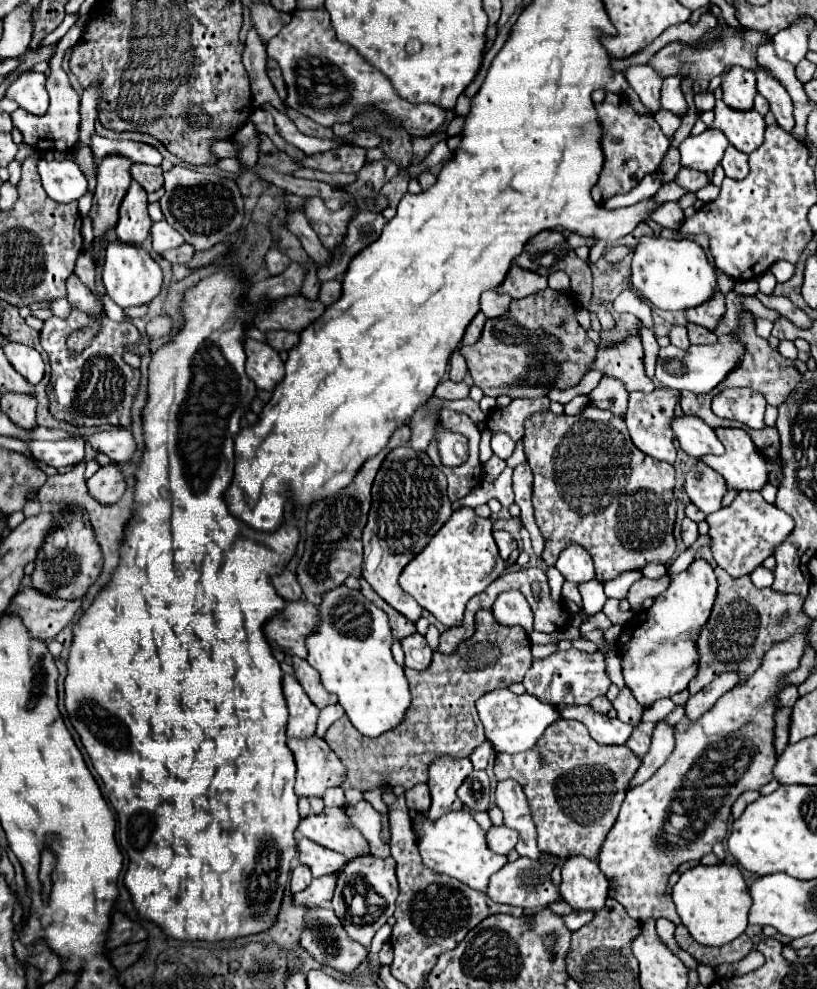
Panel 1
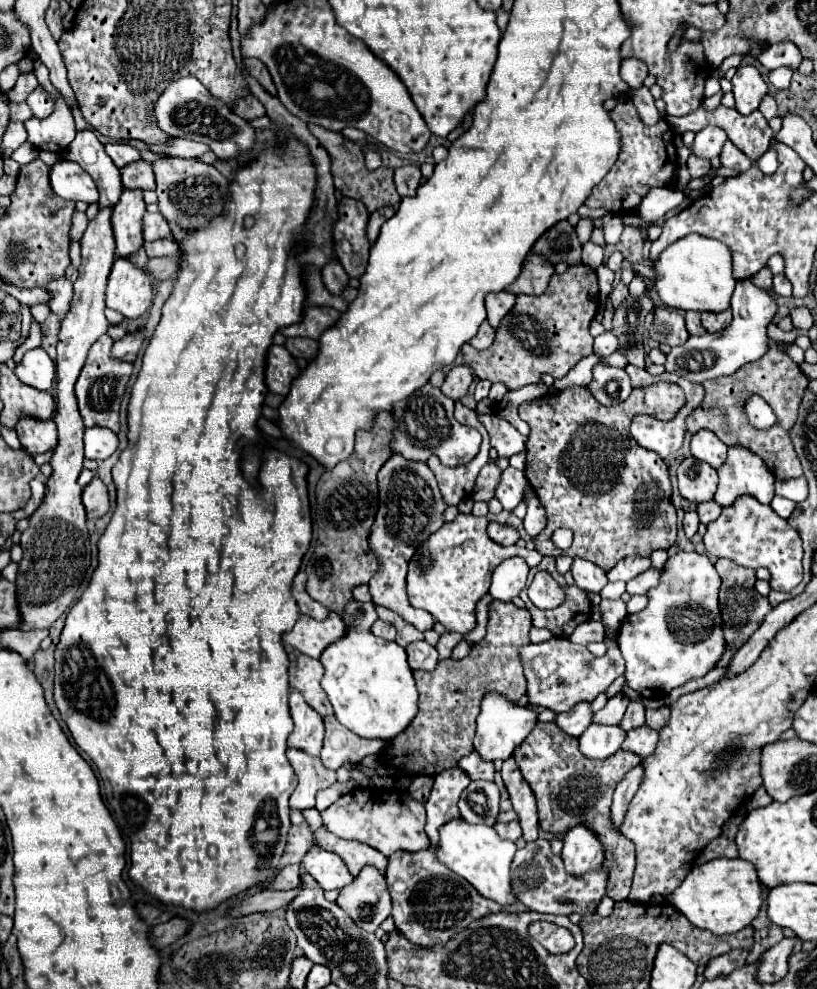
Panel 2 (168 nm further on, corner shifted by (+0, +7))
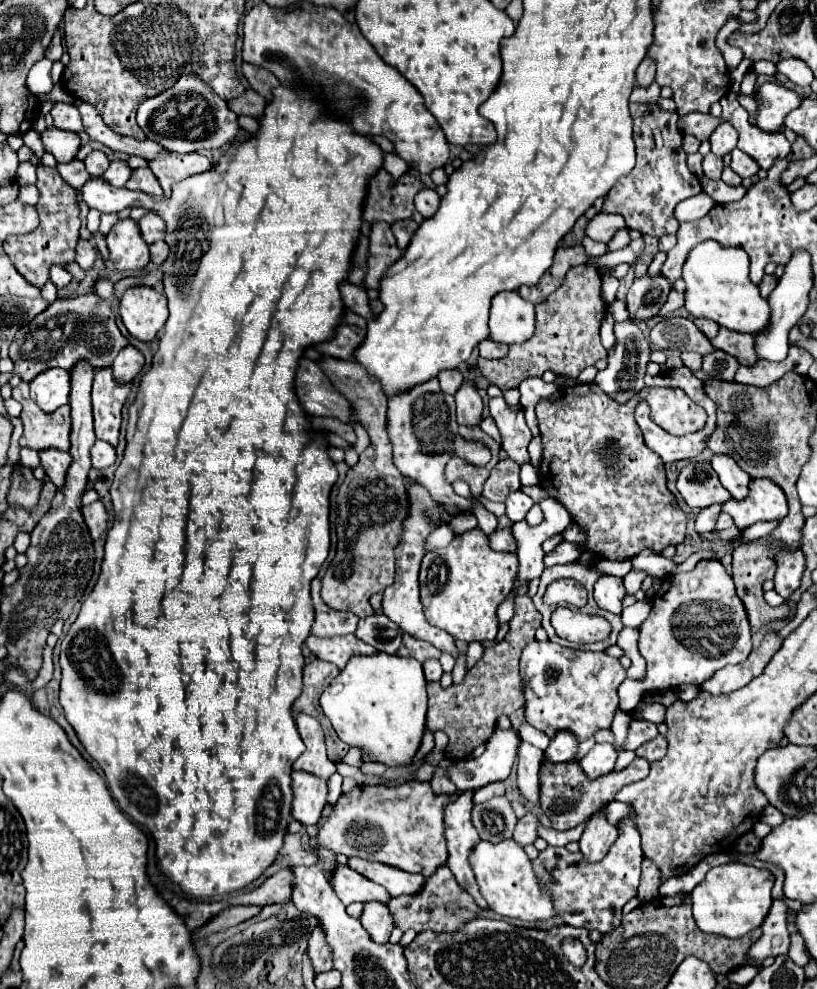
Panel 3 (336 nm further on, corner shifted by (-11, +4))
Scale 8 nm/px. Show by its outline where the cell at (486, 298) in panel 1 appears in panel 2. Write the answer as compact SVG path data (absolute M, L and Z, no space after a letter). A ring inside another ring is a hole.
M491 292L485 296L485 306L487 306L487 320L493 328L499 326L499 320L513 308L515 304L515 294L511 292Z

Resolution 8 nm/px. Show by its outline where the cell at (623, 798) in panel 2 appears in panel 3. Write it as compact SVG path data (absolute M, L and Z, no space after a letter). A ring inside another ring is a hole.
M622 819L620 839L612 845L602 861L590 863L582 853L570 853L566 847L548 847L540 853L538 859L532 861L532 865L542 885L548 885L552 891L558 917L566 925L606 933L620 925L622 907L638 893L642 859L644 853L640 849L640 833L634 827L634 819Z

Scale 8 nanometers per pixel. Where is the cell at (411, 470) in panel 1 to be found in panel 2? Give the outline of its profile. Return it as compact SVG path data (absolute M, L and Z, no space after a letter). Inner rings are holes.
M393 454L377 474L379 484L379 508L371 526L369 546L379 560L377 574L369 580L369 590L373 602L397 612L403 620L413 624L417 630L429 630L433 626L433 616L425 610L411 606L405 592L405 574L411 556L415 554L417 546L425 542L433 532L443 526L443 512L447 504L437 490L437 478L429 470L427 462L409 462L401 458L401 454Z

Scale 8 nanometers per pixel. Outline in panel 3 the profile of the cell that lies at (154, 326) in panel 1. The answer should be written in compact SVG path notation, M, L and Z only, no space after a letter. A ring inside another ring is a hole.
M124 347L118 357L114 359L114 365L112 365L112 375L114 375L114 381L118 385L126 385L126 383L132 383L132 379L140 373L140 369L144 367L144 357L140 351L136 351L134 347Z

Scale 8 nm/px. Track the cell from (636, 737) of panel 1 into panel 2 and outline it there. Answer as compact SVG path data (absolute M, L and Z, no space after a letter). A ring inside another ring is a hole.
M639 726L627 732L627 738L623 742L623 750L629 750L641 758L647 758L649 754L653 754L655 746L657 746L657 730L649 728L649 726Z

